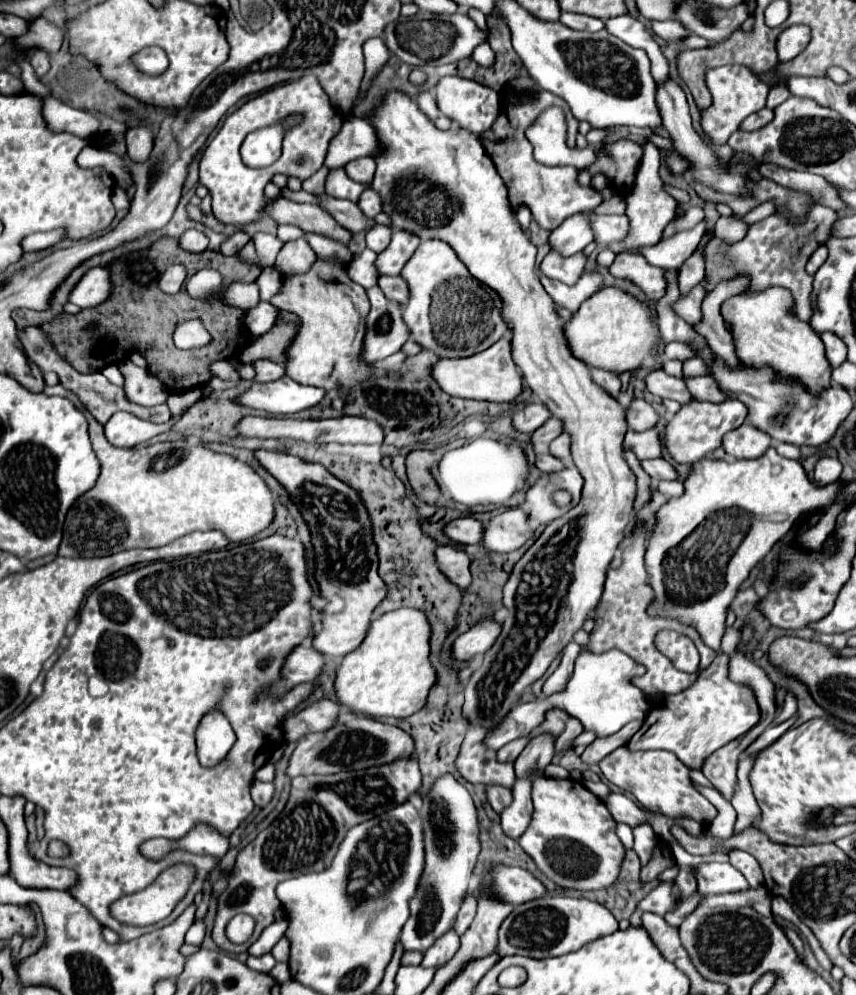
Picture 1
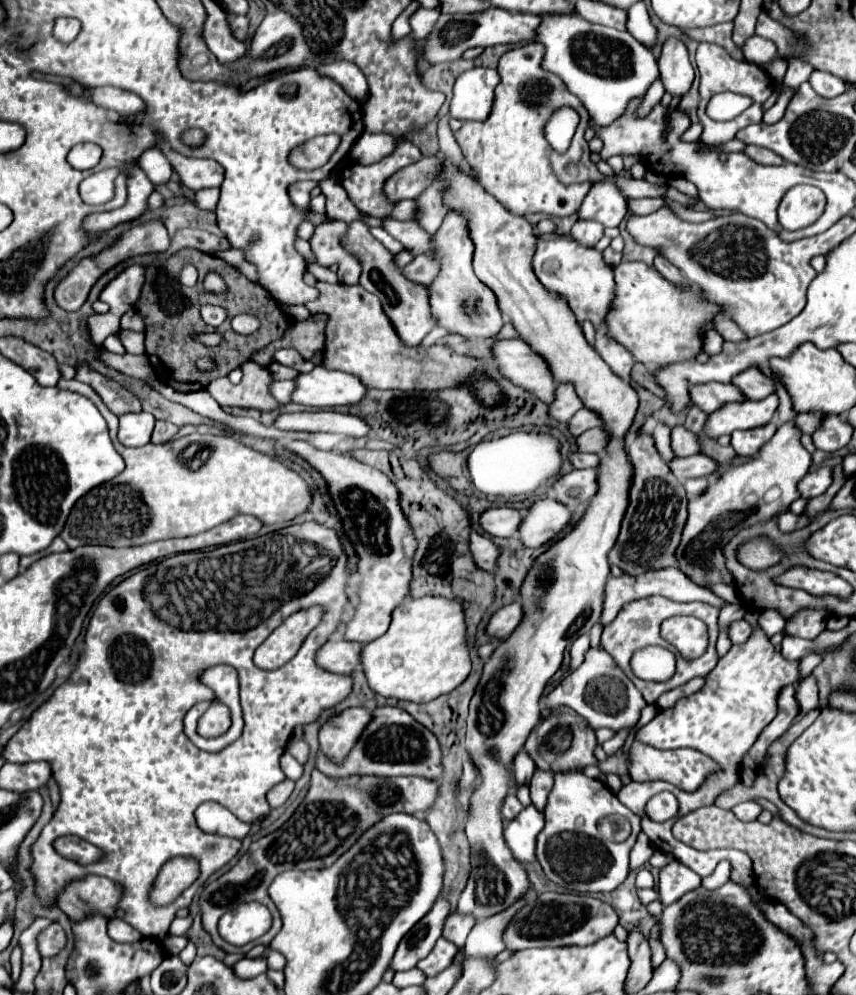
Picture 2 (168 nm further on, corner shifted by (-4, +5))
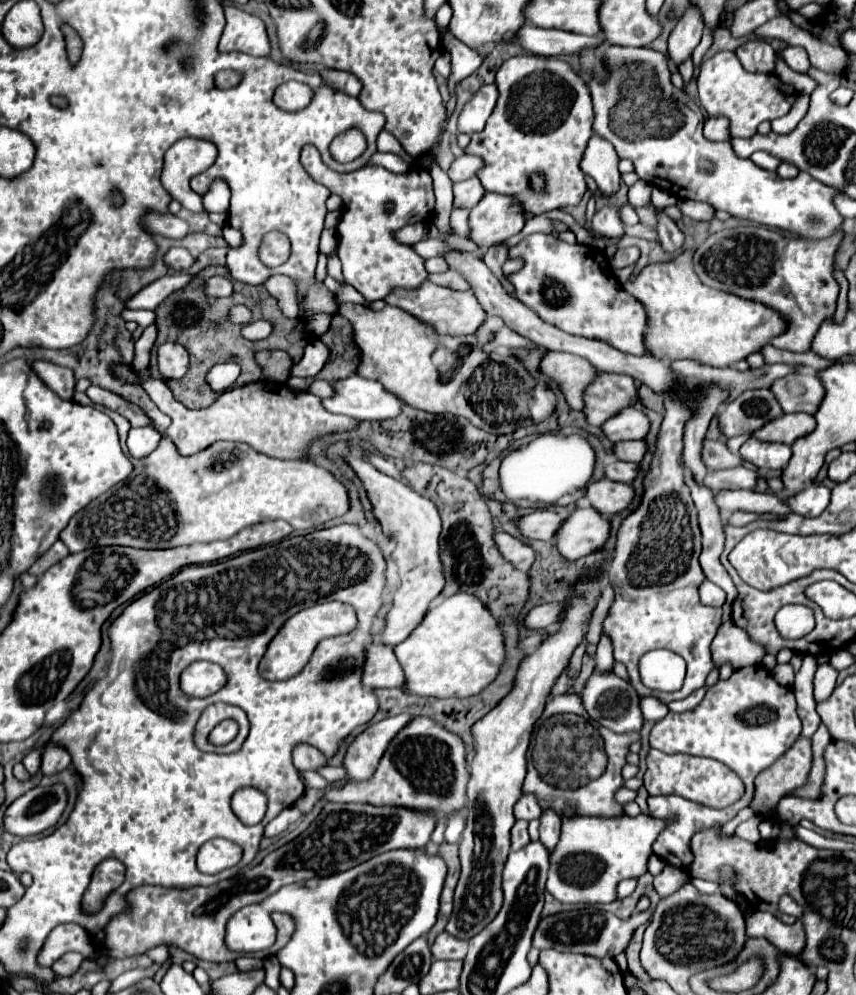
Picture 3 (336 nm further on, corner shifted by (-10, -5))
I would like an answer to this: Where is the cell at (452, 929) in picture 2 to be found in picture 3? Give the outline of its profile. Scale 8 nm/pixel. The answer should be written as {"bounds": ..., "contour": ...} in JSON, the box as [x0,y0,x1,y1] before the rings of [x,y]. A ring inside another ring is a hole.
{"bounds":[431,931,467,959],"contour":[[[443,931],[431,945],[433,959],[463,959],[467,955],[467,941]]]}

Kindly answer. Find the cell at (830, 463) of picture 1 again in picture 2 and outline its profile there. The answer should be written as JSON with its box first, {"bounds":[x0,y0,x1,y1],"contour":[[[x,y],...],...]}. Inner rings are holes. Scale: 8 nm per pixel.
{"bounds":[797,467,833,499],"contour":[[[817,467],[817,469],[809,471],[797,485],[801,497],[813,499],[813,497],[825,493],[827,487],[829,487],[829,473],[833,473],[831,467]]]}

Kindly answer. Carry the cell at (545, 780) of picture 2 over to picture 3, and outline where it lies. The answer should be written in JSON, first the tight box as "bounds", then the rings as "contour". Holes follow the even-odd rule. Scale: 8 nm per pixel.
{"bounds":[539,811,561,851],"contour":[[[543,811],[541,817],[539,817],[539,821],[541,821],[539,839],[541,839],[541,843],[543,843],[549,851],[553,851],[555,845],[557,845],[557,841],[559,841],[561,819],[559,819],[559,815],[555,815],[555,811]]]}

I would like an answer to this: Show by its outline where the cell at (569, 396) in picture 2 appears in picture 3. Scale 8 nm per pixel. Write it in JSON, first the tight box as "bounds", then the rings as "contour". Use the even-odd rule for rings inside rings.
{"bounds":[583,371,637,427],"contour":[[[599,371],[599,375],[595,375],[595,383],[591,383],[583,395],[585,419],[589,425],[599,427],[605,419],[627,407],[635,397],[637,391],[629,375]]]}

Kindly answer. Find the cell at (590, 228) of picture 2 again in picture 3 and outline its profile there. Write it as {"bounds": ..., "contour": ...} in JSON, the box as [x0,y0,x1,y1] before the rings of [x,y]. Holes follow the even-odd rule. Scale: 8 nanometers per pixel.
{"bounds":[593,203,623,237],"contour":[[[605,203],[593,217],[593,233],[601,237],[617,237],[623,235],[623,223],[617,215],[617,207],[613,203]]]}

